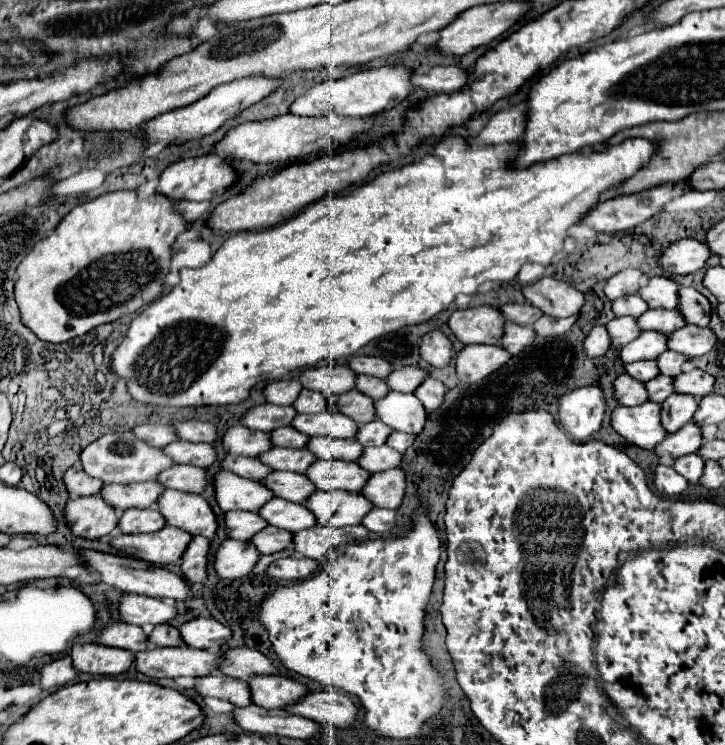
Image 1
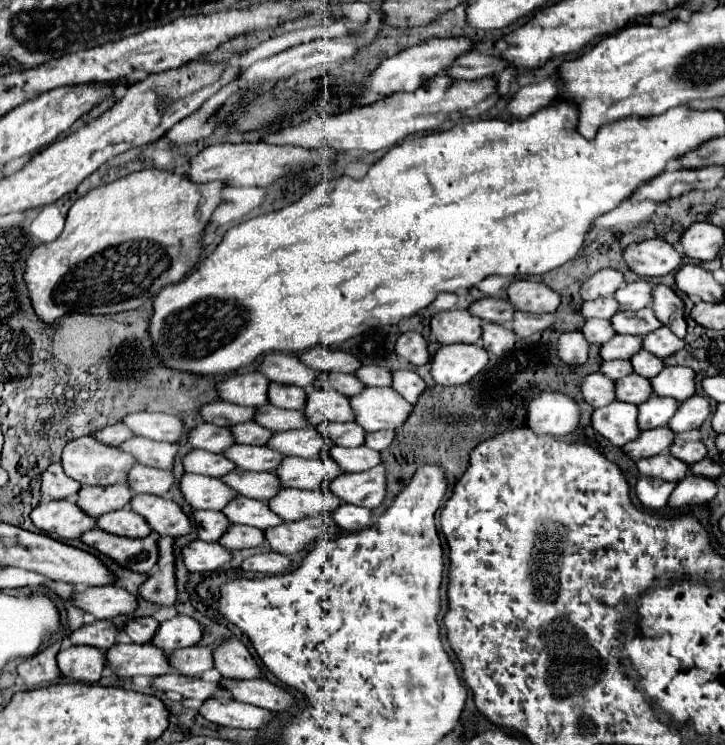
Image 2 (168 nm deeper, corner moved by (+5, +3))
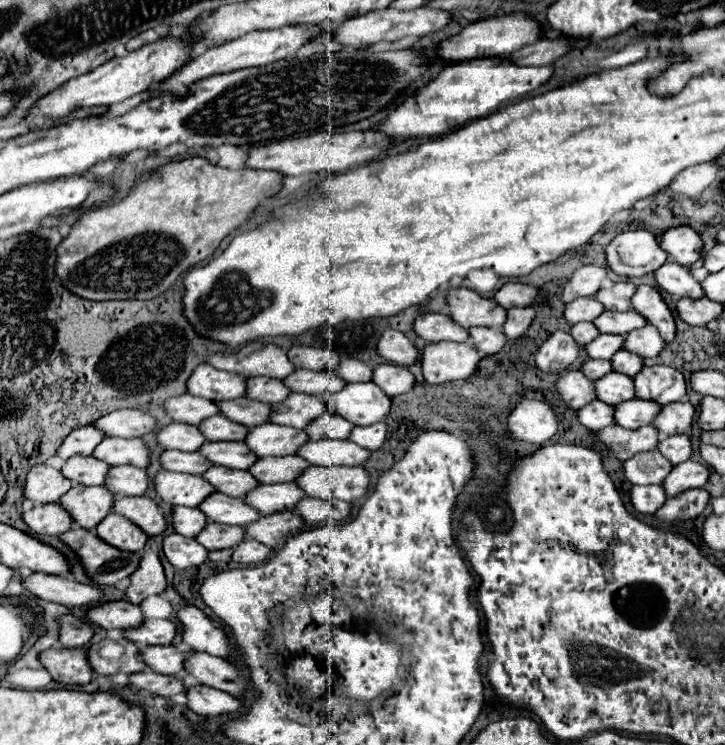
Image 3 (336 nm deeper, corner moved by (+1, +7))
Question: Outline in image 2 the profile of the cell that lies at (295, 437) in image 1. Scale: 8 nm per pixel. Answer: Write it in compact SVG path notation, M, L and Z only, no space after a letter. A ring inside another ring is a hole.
M256 421L234 425L232 433L238 443L246 443L246 445L266 445L268 437L272 437L272 431L262 429L262 425L258 425Z

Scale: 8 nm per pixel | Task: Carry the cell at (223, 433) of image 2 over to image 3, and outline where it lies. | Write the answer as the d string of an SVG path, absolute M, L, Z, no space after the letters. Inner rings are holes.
M170 423L156 431L156 441L164 449L178 449L178 451L198 451L198 447L206 441L202 433L194 425L186 423Z

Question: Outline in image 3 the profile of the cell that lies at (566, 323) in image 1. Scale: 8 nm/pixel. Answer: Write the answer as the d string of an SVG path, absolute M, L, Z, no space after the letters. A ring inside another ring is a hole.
M524 307L524 309L508 309L506 311L506 323L504 323L504 335L508 339L518 339L526 333L526 329L530 327L532 319L534 319L536 311L532 307Z

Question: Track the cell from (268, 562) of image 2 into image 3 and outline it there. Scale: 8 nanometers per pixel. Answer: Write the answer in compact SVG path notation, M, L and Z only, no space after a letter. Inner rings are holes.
M244 539L240 541L240 545L232 549L232 561L238 565L256 565L266 561L270 555L272 555L272 549L252 539Z

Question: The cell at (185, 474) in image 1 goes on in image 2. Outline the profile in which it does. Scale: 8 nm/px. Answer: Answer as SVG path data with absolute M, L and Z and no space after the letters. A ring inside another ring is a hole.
M134 465L128 473L128 485L134 493L166 495L174 485L174 473L170 469L152 469L146 465Z

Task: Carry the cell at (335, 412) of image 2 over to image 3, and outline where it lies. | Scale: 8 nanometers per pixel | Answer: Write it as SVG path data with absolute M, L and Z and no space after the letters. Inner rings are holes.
M290 393L280 405L270 405L272 409L272 423L290 425L296 429L304 429L312 419L326 413L326 403L322 397L304 395L304 393Z

